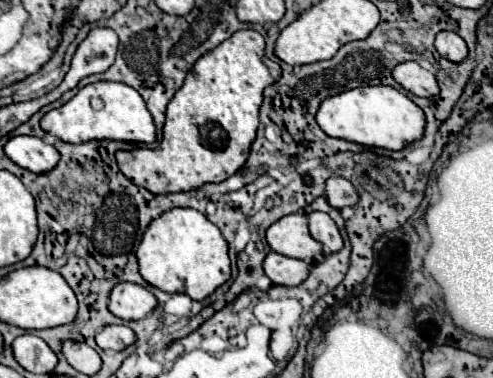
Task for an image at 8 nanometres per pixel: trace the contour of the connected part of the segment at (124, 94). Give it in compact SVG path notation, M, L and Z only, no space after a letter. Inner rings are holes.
M95 82L77 92L65 106L47 112L41 118L41 128L55 138L81 144L89 140L123 140L123 142L155 142L155 124L145 106L145 100L137 90L121 82ZM95 100L101 100L101 106L93 106Z

